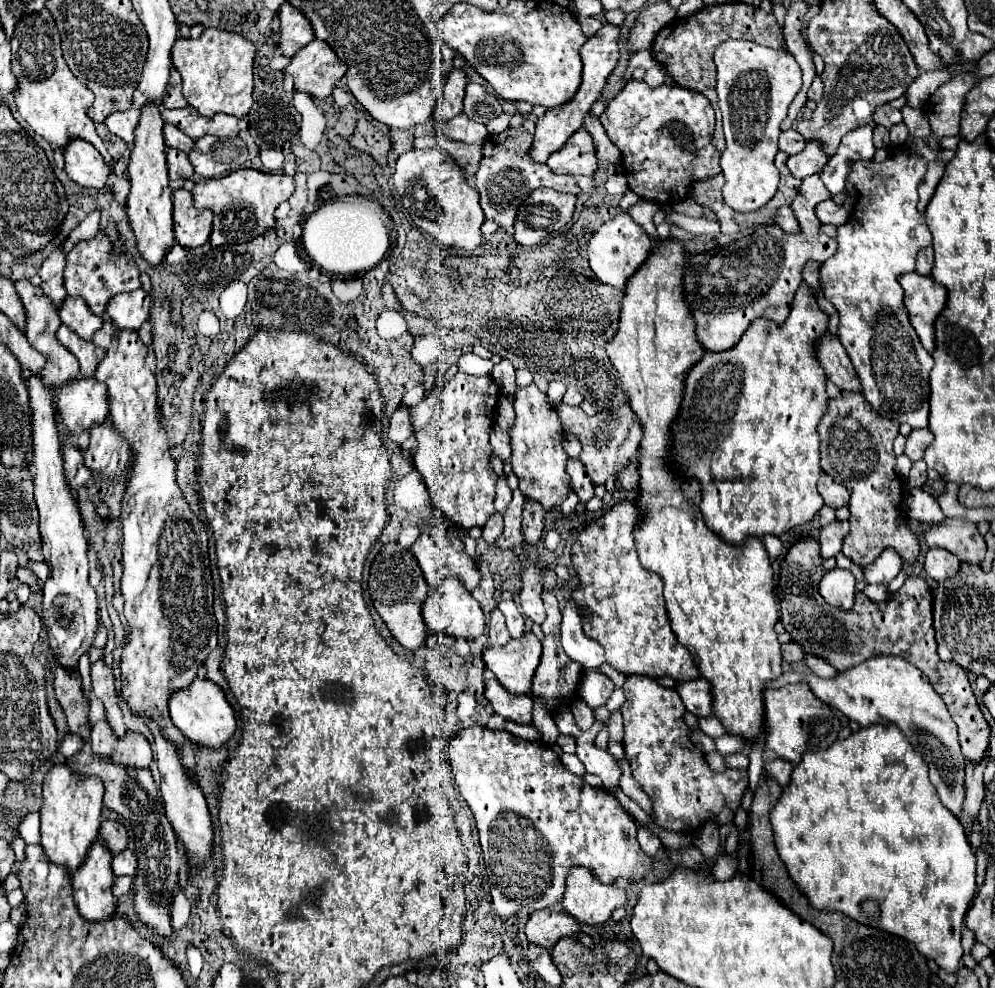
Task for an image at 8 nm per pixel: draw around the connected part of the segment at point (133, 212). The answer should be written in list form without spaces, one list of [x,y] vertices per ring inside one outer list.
[[[150,104],[150,108],[142,108],[138,128],[134,130],[134,148],[130,154],[130,194],[128,194],[128,216],[132,230],[138,240],[138,250],[144,260],[148,260],[152,266],[160,264],[166,250],[174,244],[174,232],[172,232],[172,190],[168,186],[168,170],[166,170],[166,144],[162,140],[162,104]]]

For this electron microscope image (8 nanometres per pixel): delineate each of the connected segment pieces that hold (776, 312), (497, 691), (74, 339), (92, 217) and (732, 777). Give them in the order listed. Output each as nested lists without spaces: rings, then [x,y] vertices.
[[[818,174],[808,176],[802,180],[798,198],[792,204],[802,226],[798,236],[788,236],[778,226],[762,226],[752,236],[740,238],[724,248],[694,254],[688,260],[684,274],[686,300],[696,320],[698,338],[706,350],[722,352],[736,346],[756,318],[764,316],[776,324],[786,320],[792,296],[802,282],[804,264],[808,260],[824,262],[838,250],[838,242],[820,232],[820,220],[814,214],[816,204],[830,196]]]
[[[496,678],[486,680],[486,692],[484,694],[490,700],[496,714],[500,714],[504,718],[510,718],[518,724],[532,724],[534,702],[528,694],[506,692],[506,688],[502,688]]]
[[[64,324],[58,328],[58,342],[76,356],[76,360],[80,362],[82,376],[92,378],[96,372],[96,366],[104,358],[104,348],[98,348],[90,340],[82,340],[76,332],[70,332],[70,328],[66,328]]]
[[[94,210],[90,212],[72,232],[70,236],[66,238],[66,252],[80,240],[84,238],[94,238],[94,232],[98,232],[98,226],[100,226],[100,210]]]
[[[628,676],[622,688],[626,694],[626,702],[620,708],[624,716],[624,730],[626,730],[624,734],[626,760],[630,764],[632,776],[638,780],[644,792],[652,798],[656,824],[674,832],[692,832],[704,824],[704,818],[710,812],[718,814],[724,806],[730,806],[736,810],[736,806],[740,804],[742,792],[748,786],[748,774],[746,770],[726,770],[722,774],[714,774],[710,770],[702,750],[690,742],[690,728],[684,722],[686,706],[682,704],[678,690],[662,688],[654,678],[648,678],[648,676]]]

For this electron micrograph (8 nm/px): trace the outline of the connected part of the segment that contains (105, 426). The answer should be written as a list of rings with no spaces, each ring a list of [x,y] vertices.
[[[106,418],[102,424],[90,428],[90,446],[84,454],[86,466],[92,470],[94,478],[114,478],[124,474],[130,462],[130,444],[114,428],[112,420]]]

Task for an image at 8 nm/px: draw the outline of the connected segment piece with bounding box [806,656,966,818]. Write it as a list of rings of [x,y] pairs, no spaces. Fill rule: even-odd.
[[[876,656],[866,660],[866,664],[858,664],[838,674],[832,680],[822,680],[816,674],[808,674],[806,682],[822,702],[836,708],[860,726],[892,722],[898,728],[902,728],[908,742],[928,764],[930,778],[934,774],[932,780],[940,780],[940,784],[934,784],[934,788],[938,790],[942,804],[956,818],[962,818],[962,804],[966,798],[966,760],[960,752],[958,730],[946,704],[942,704],[942,698],[930,688],[930,682],[926,680],[926,676],[922,676],[922,672],[918,672],[918,668],[914,668],[908,660],[900,656]]]

